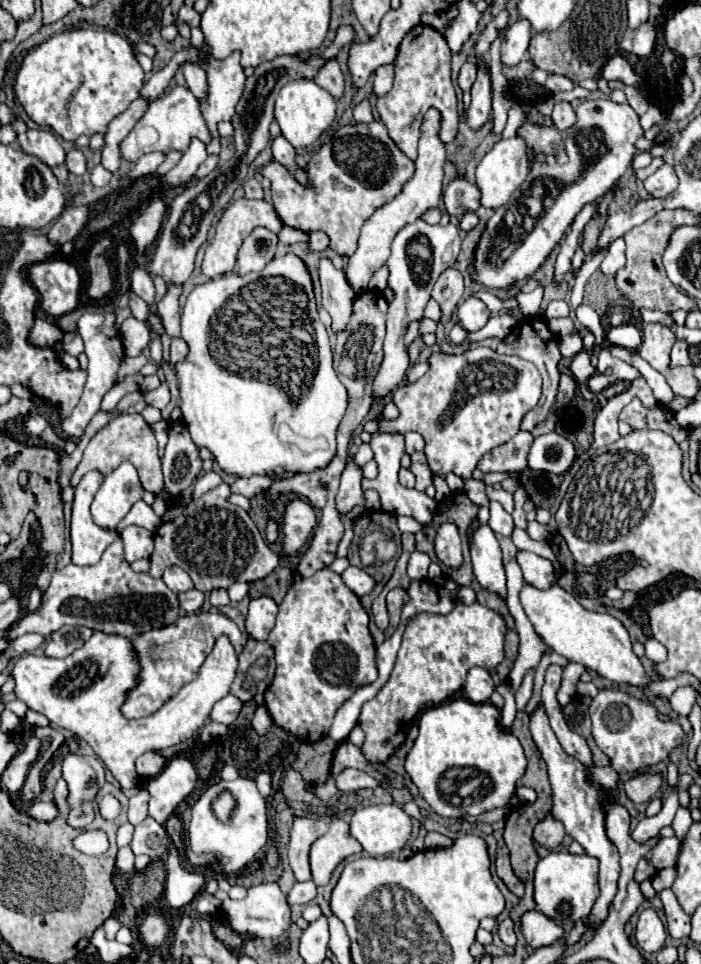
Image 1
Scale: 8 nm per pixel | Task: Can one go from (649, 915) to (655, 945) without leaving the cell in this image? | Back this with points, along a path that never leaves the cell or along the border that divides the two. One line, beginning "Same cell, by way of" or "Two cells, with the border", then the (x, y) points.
Same cell, by way of (650, 930)

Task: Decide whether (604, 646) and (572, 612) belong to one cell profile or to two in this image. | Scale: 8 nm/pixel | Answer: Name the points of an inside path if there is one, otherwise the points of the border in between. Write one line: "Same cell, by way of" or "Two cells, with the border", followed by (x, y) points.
Same cell, by way of (591, 627)

